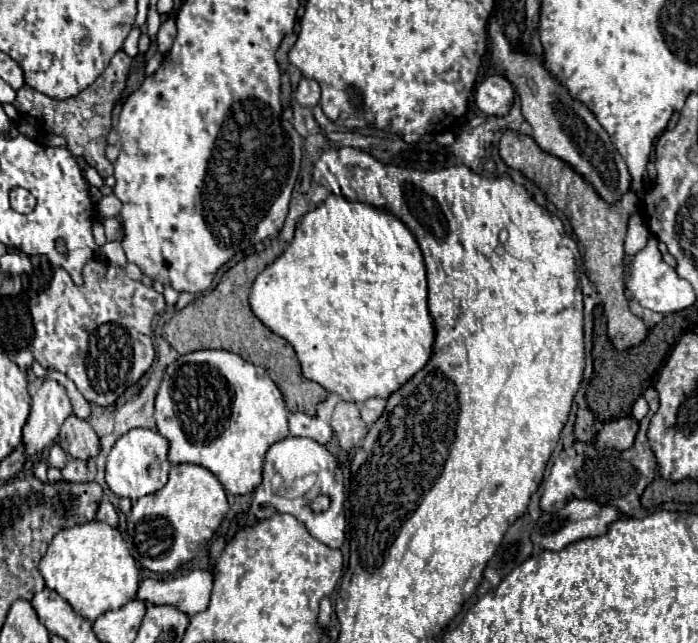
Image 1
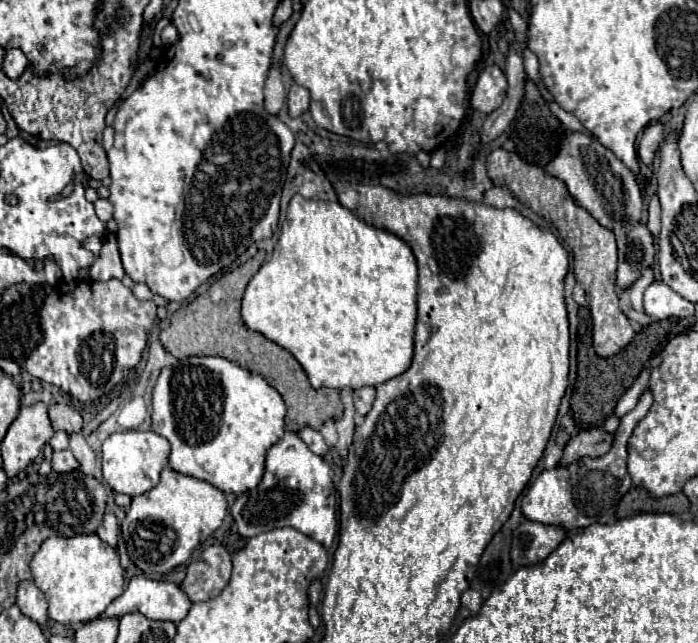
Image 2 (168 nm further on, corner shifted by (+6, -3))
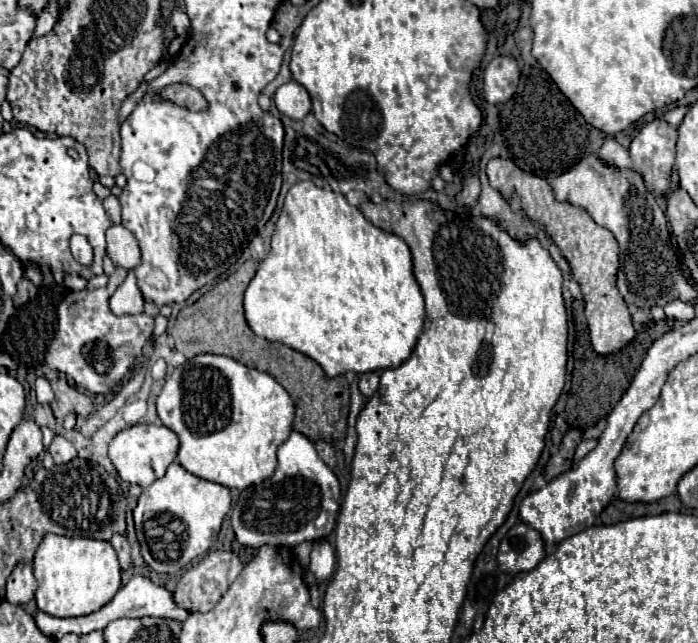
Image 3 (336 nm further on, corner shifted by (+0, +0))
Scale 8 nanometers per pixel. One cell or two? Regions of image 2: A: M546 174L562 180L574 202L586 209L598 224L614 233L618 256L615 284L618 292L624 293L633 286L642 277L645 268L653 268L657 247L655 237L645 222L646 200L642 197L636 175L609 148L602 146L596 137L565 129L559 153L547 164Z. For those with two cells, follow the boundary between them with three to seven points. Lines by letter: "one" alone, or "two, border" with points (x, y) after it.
A: one

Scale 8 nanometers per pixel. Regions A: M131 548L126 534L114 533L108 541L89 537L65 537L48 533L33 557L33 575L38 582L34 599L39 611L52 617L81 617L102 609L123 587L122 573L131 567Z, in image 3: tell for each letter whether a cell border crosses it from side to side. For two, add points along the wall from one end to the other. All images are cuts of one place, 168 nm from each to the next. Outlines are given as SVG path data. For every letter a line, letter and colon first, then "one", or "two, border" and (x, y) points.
A: two, border (109, 539), (109, 543), (117, 555), (119, 565), (124, 571)

